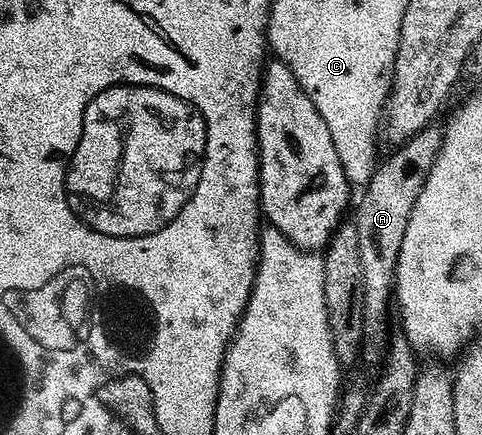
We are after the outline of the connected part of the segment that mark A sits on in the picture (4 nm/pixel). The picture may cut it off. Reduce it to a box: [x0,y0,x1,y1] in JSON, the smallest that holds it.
[353,125,443,364]

